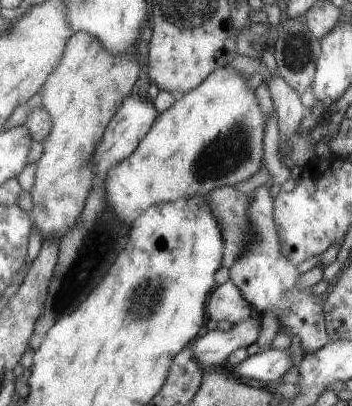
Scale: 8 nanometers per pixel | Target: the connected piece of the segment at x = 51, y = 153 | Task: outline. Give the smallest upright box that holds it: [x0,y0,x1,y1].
[28,32,138,243]

